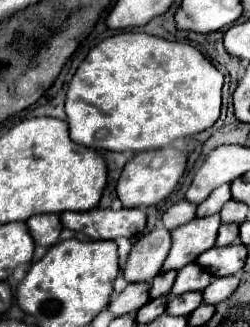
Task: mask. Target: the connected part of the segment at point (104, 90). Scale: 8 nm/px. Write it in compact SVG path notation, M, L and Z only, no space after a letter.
M119 33L95 45L73 75L65 101L69 133L75 143L103 151L161 149L179 137L211 127L219 119L221 87L223 75L195 47L147 33Z

